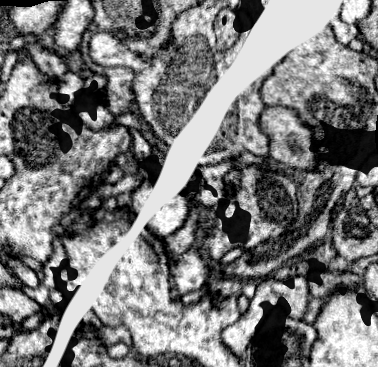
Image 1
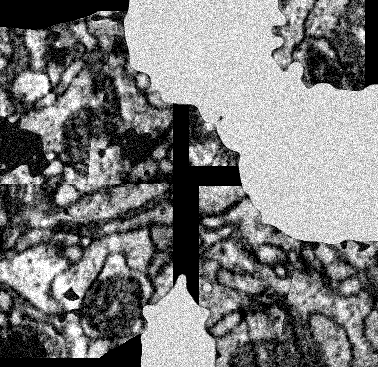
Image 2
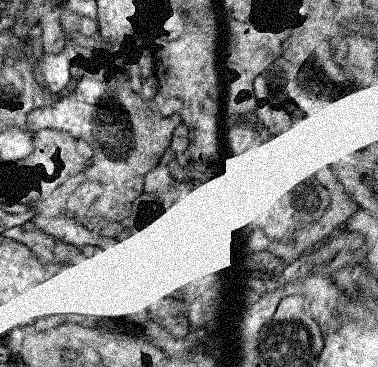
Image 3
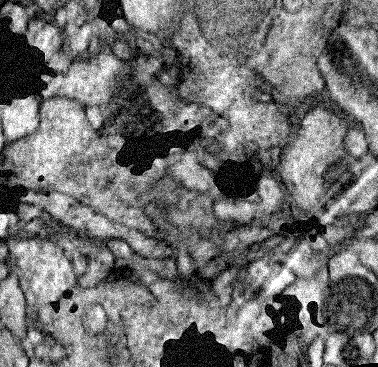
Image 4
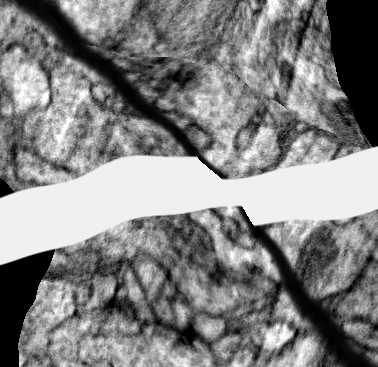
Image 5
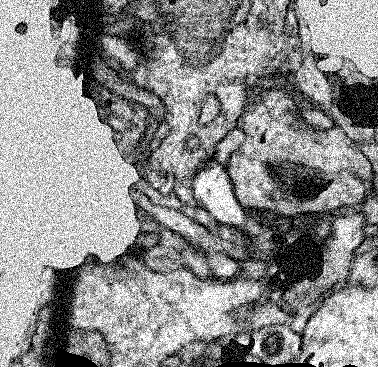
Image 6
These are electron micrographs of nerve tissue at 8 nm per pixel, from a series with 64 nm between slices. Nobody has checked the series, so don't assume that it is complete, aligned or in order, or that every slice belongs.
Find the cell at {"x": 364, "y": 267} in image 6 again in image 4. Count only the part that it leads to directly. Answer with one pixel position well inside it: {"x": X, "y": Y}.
{"x": 376, "y": 256}

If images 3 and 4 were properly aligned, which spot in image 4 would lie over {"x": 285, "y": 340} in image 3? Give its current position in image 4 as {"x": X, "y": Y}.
{"x": 346, "y": 298}

